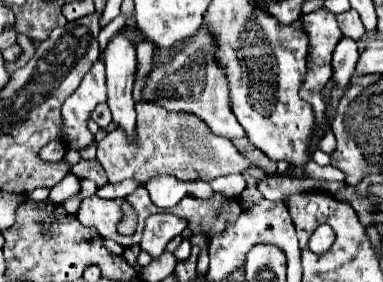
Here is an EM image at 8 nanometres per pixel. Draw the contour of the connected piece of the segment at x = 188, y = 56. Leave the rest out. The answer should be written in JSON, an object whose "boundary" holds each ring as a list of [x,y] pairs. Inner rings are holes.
{"boundary":[[[203,24],[195,36],[187,38],[187,42],[179,42],[179,46],[173,46],[173,50],[175,50],[175,58],[171,58],[167,66],[153,64],[145,90],[141,92],[141,98],[147,102],[159,102],[159,106],[171,112],[195,114],[211,128],[213,134],[225,138],[245,136],[245,130],[241,128],[235,114],[231,112],[227,74],[223,66],[217,62],[215,36],[209,34],[207,26]]]}

